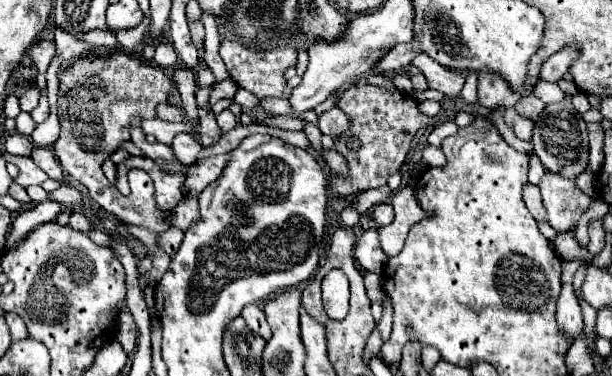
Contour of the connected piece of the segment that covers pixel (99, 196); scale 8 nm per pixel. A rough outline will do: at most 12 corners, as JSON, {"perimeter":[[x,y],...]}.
{"perimeter":[[122,52],[60,76],[62,168],[124,224],[162,234],[142,169],[122,196],[102,172],[134,118],[176,84]]}

